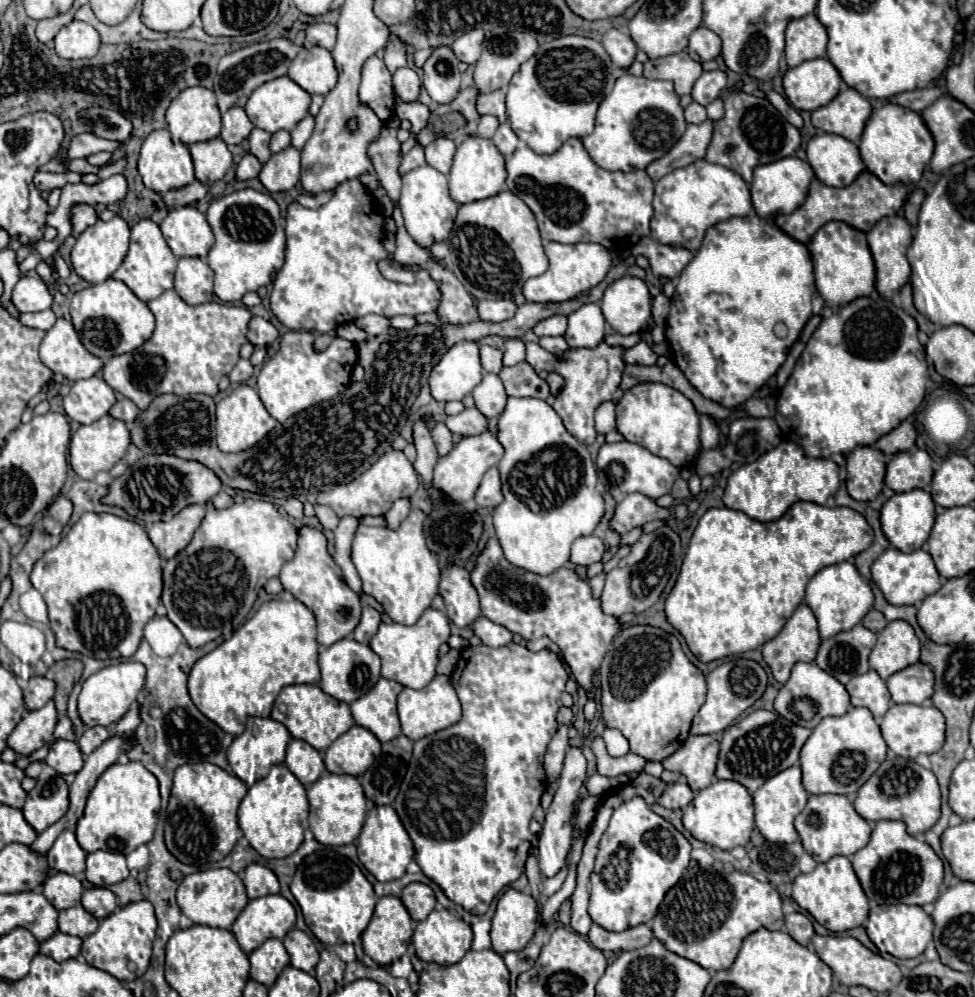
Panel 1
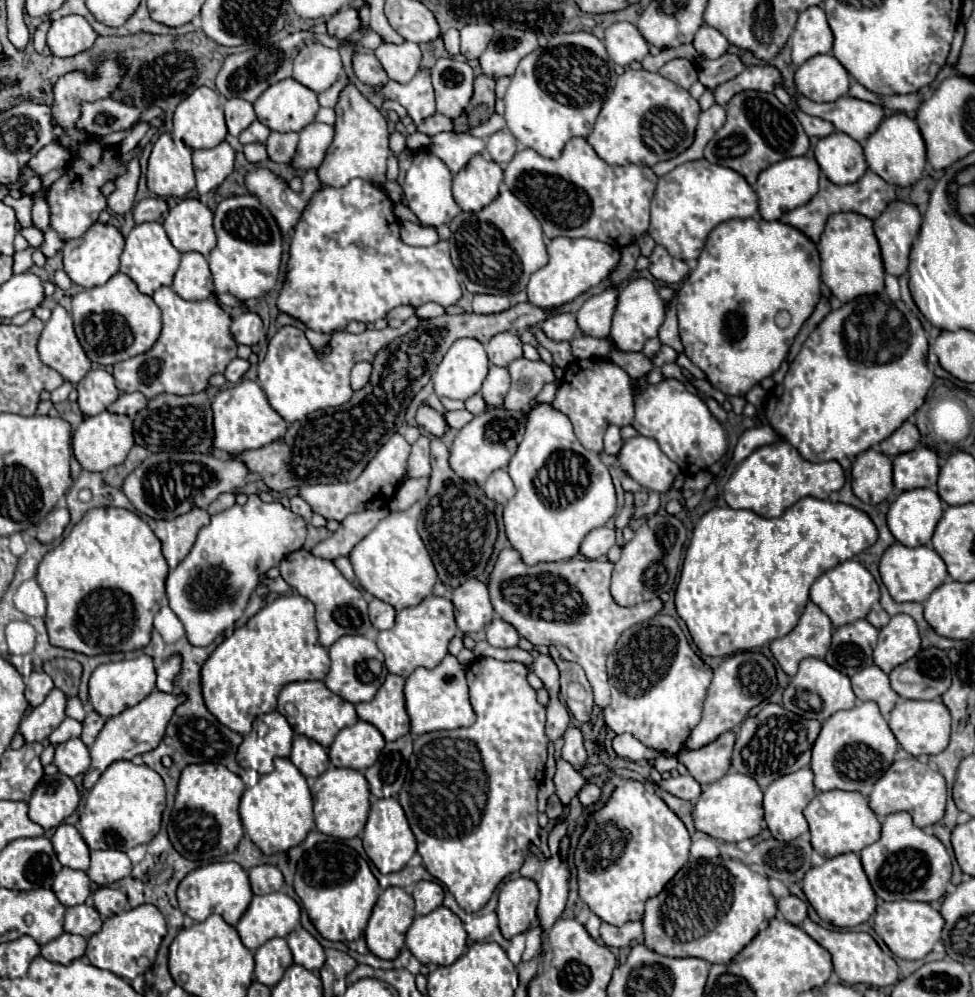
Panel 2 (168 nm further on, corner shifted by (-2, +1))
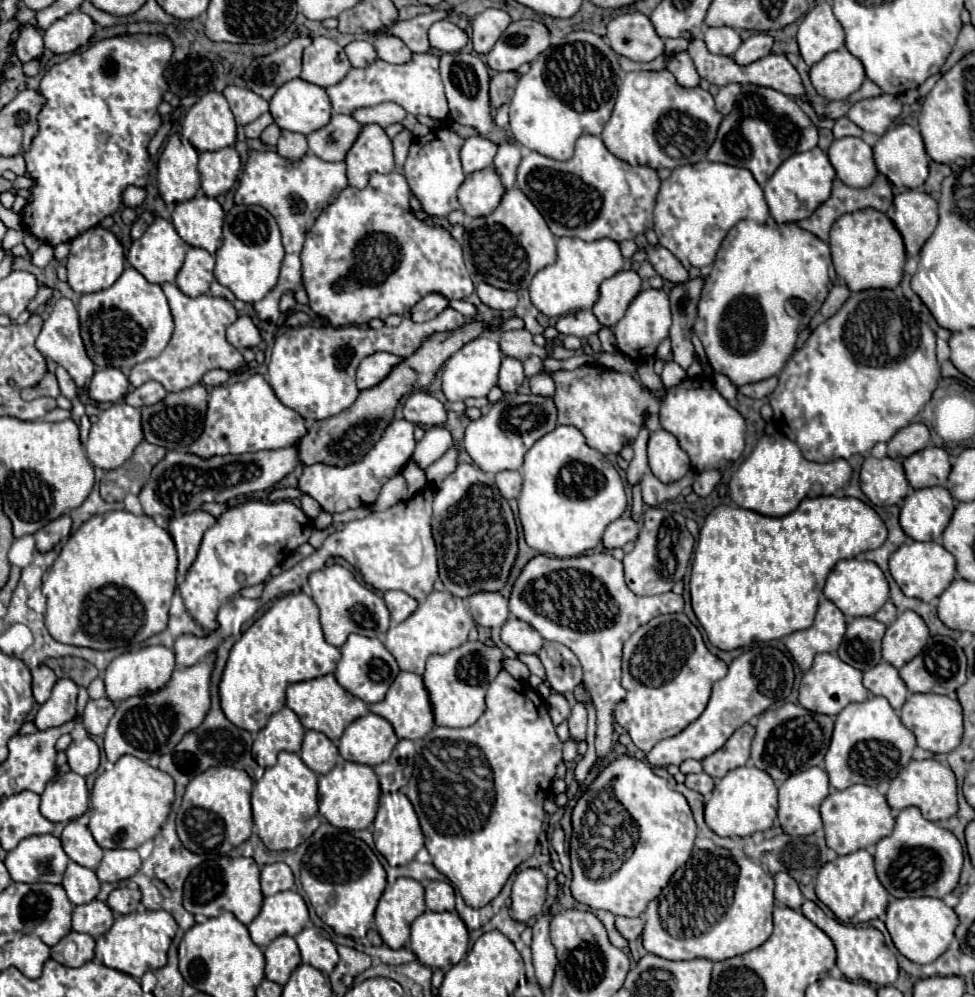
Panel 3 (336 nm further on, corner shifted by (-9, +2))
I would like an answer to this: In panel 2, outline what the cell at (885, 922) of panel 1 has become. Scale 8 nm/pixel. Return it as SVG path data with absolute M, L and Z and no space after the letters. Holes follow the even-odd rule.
M892 901L878 903L874 913L874 931L884 939L888 949L900 959L924 959L940 941L944 917L930 903L920 901Z

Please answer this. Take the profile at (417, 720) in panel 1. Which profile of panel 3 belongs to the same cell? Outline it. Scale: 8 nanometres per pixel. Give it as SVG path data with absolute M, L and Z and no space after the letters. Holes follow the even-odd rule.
M465 642L447 654L431 656L427 670L423 674L423 684L429 692L429 702L433 708L435 726L465 728L473 726L485 712L485 690L489 682L501 670L503 654L499 648L487 648L483 642Z

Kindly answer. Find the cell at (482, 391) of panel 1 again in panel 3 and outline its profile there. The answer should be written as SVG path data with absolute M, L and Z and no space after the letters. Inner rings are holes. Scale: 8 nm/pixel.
M503 358L501 362L501 370L499 370L499 388L505 392L505 394L511 394L511 392L517 392L519 386L523 384L525 380L525 374L523 374L523 364L515 358Z

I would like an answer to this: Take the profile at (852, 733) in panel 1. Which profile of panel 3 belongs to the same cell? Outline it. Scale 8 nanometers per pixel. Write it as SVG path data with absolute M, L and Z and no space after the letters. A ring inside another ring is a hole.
M871 696L861 704L849 704L835 718L835 730L825 754L825 770L829 784L835 790L845 790L853 784L877 786L891 782L901 768L911 760L915 736L901 724L891 704L881 696Z

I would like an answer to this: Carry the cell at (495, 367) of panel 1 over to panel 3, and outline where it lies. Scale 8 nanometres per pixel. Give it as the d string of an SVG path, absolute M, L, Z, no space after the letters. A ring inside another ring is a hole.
M525 328L523 330L507 330L497 338L497 342L499 342L499 348L505 356L517 358L521 362L537 353L541 358L547 357L546 349L535 346L531 332L527 332Z

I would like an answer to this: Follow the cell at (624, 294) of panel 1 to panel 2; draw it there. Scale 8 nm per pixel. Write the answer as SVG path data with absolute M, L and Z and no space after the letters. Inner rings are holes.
M638 277L620 289L618 305L616 305L614 319L612 319L612 331L608 339L614 343L616 349L624 353L642 351L644 343L658 335L658 329L662 323L664 323L664 301L660 299L656 287L648 279Z

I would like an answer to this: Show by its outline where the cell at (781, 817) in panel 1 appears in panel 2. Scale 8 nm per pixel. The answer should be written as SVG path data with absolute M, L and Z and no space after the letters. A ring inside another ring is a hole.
M806 767L802 771L796 771L796 773L784 775L782 779L776 779L764 791L764 819L766 819L768 829L770 829L774 839L792 841L792 839L808 833L808 823L804 819L804 809L816 795L812 779L814 779L814 773L812 773L812 769Z

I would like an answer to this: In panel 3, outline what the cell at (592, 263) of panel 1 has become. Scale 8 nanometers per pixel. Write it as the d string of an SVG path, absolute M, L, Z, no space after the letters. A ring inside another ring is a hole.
M559 238L555 264L539 270L529 286L531 302L545 316L557 316L557 318L573 314L583 308L591 308L599 298L599 284L617 274L619 270L623 270L623 256L615 240L603 238L587 244L579 238Z

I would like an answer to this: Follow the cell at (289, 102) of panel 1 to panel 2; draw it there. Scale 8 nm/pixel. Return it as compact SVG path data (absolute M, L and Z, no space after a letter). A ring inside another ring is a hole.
M284 79L282 83L268 87L254 103L258 121L278 133L302 131L314 121L318 109L316 93L296 79Z

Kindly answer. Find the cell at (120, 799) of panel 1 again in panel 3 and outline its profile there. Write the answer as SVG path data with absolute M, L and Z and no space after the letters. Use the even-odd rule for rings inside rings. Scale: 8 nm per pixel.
M121 756L113 768L105 770L91 790L89 806L89 830L95 842L107 848L139 848L143 842L157 836L173 804L173 778L149 766L145 760L135 756Z

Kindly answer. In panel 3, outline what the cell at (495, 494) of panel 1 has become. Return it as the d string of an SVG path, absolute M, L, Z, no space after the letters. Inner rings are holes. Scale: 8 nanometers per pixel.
M509 470L507 472L499 472L495 476L495 480L497 480L497 488L499 488L499 492L501 492L503 498L511 500L511 498L519 496L521 484L523 484L519 472L509 472Z

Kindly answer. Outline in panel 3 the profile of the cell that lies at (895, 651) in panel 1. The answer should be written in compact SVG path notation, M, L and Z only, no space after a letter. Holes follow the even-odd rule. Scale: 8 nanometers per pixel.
M905 610L899 614L899 618L887 628L883 636L883 658L895 666L901 668L911 658L915 658L923 646L929 640L927 624L919 614L913 610Z

